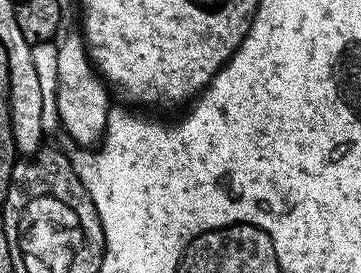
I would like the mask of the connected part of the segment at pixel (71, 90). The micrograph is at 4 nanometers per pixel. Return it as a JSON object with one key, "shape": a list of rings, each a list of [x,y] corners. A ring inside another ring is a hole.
{"shape":[[[80,35],[60,37],[58,50],[57,100],[58,114],[64,134],[70,136],[82,149],[89,150],[101,143],[105,135],[111,107],[110,89],[101,78]]]}

